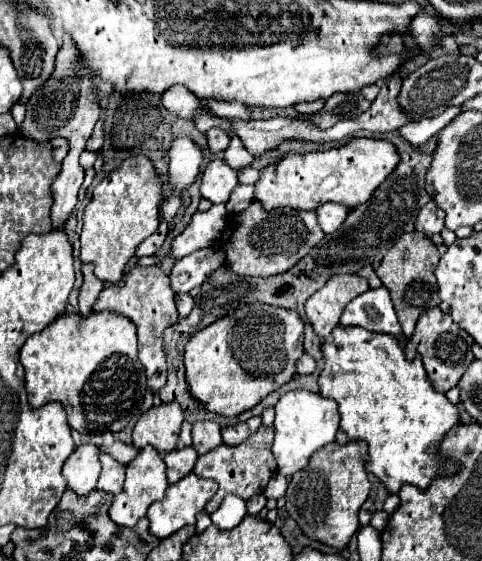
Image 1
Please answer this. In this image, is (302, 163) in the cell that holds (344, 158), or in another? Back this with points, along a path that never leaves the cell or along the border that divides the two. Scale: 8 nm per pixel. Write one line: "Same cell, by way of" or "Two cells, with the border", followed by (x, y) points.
Same cell, by way of (322, 171)

